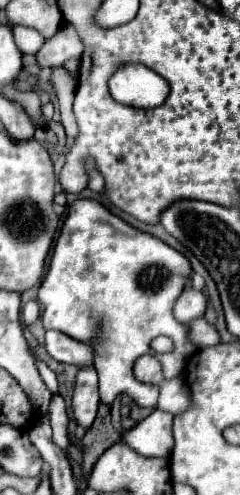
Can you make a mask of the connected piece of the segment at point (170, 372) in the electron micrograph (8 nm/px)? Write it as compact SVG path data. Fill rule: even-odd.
M76 199L66 209L66 217L60 229L60 235L54 243L52 257L48 271L38 287L38 303L42 307L42 321L46 329L56 329L66 333L72 339L78 339L82 343L92 343L94 347L94 367L100 377L100 401L110 405L118 395L126 393L132 401L136 401L138 407L150 407L156 409L158 401L158 385L142 383L134 377L132 369L138 357L142 355L154 355L160 365L164 379L172 379L180 375L180 371L186 367L186 361L198 351L188 337L186 327L178 323L172 315L172 307L176 297L186 285L186 277L190 273L190 261L166 245L162 239L144 233L140 229L134 229L124 221L124 227L112 225L114 213L108 211L98 199ZM158 335L166 335L174 341L174 349L170 353L154 353L150 349L150 341Z

